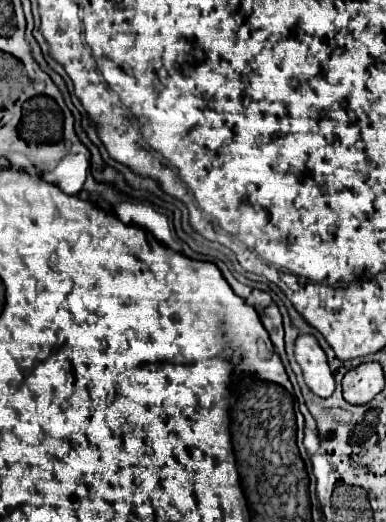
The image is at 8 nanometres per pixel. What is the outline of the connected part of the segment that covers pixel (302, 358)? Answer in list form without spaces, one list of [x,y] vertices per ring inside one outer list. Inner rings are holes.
[[[299,335],[295,341],[295,359],[303,371],[307,387],[319,395],[329,397],[335,391],[335,377],[329,369],[325,351],[313,335]]]

